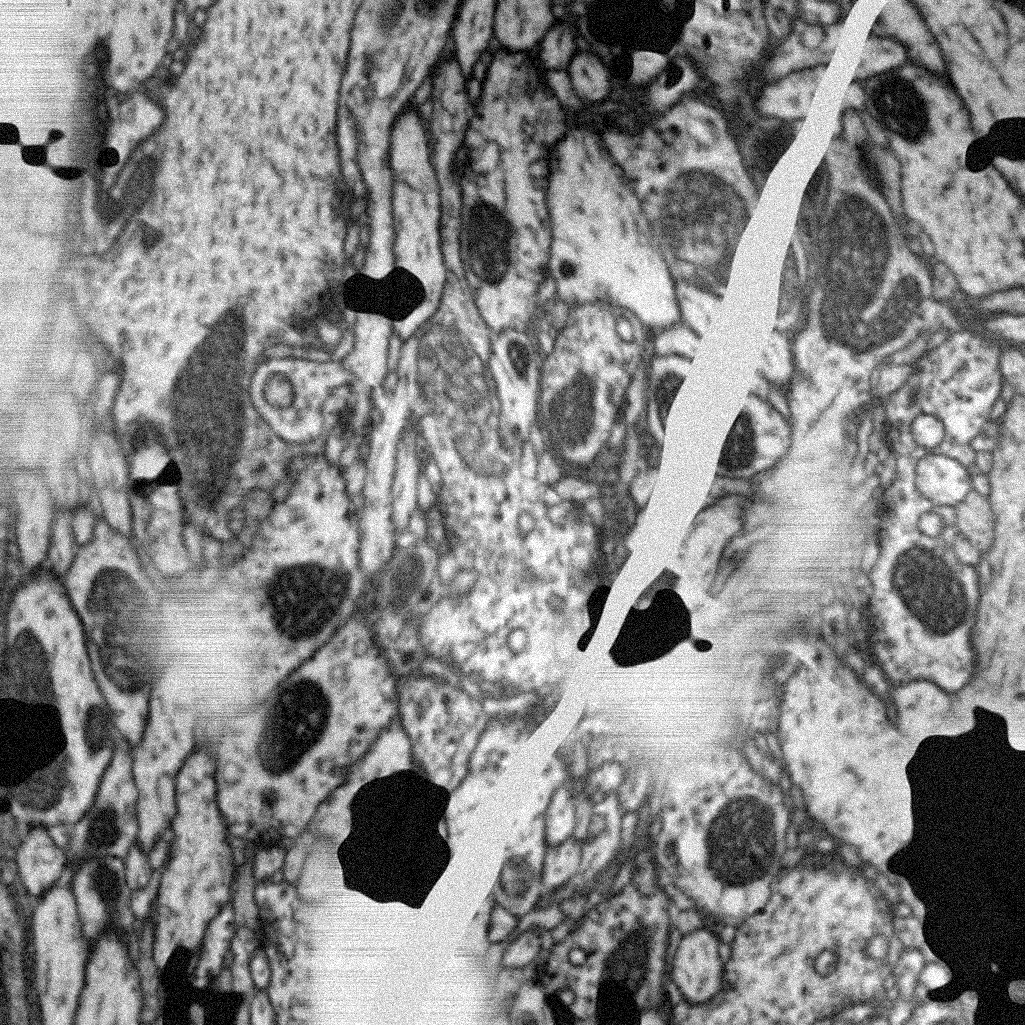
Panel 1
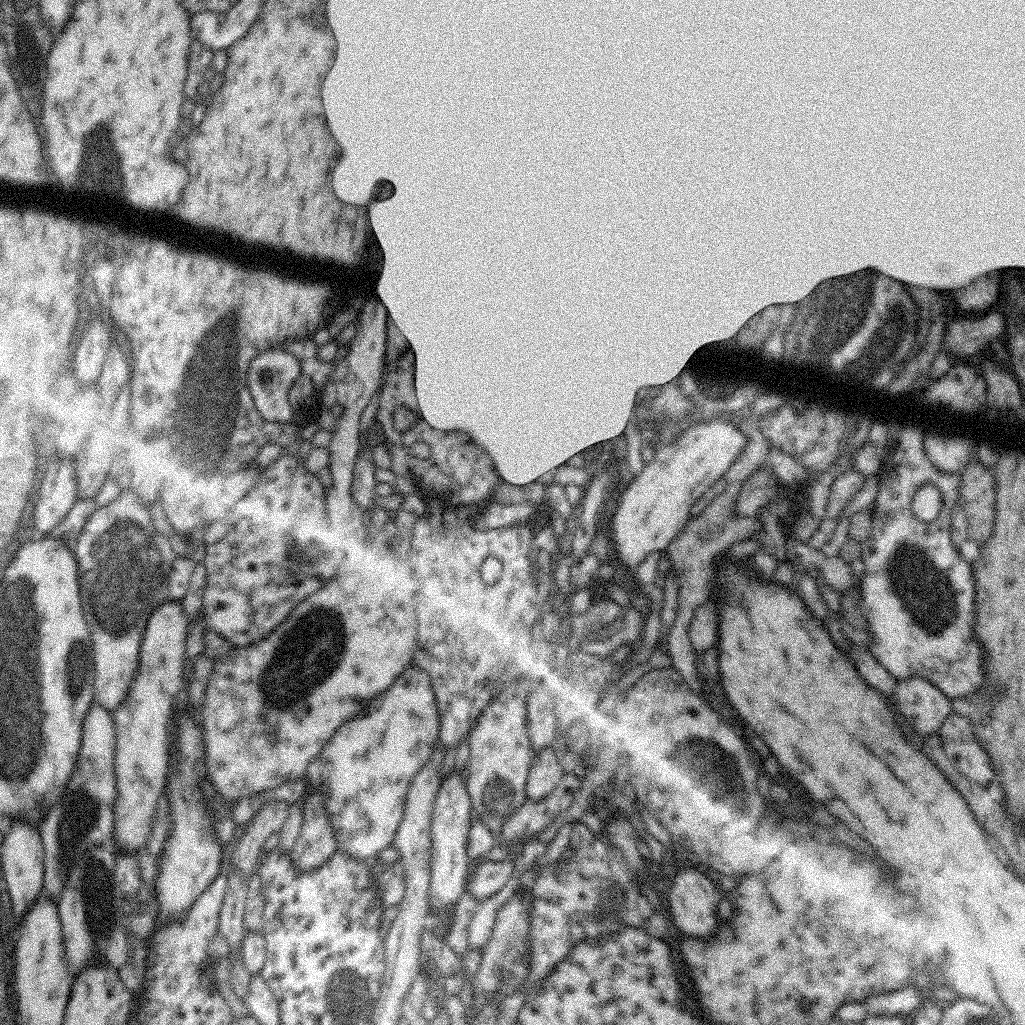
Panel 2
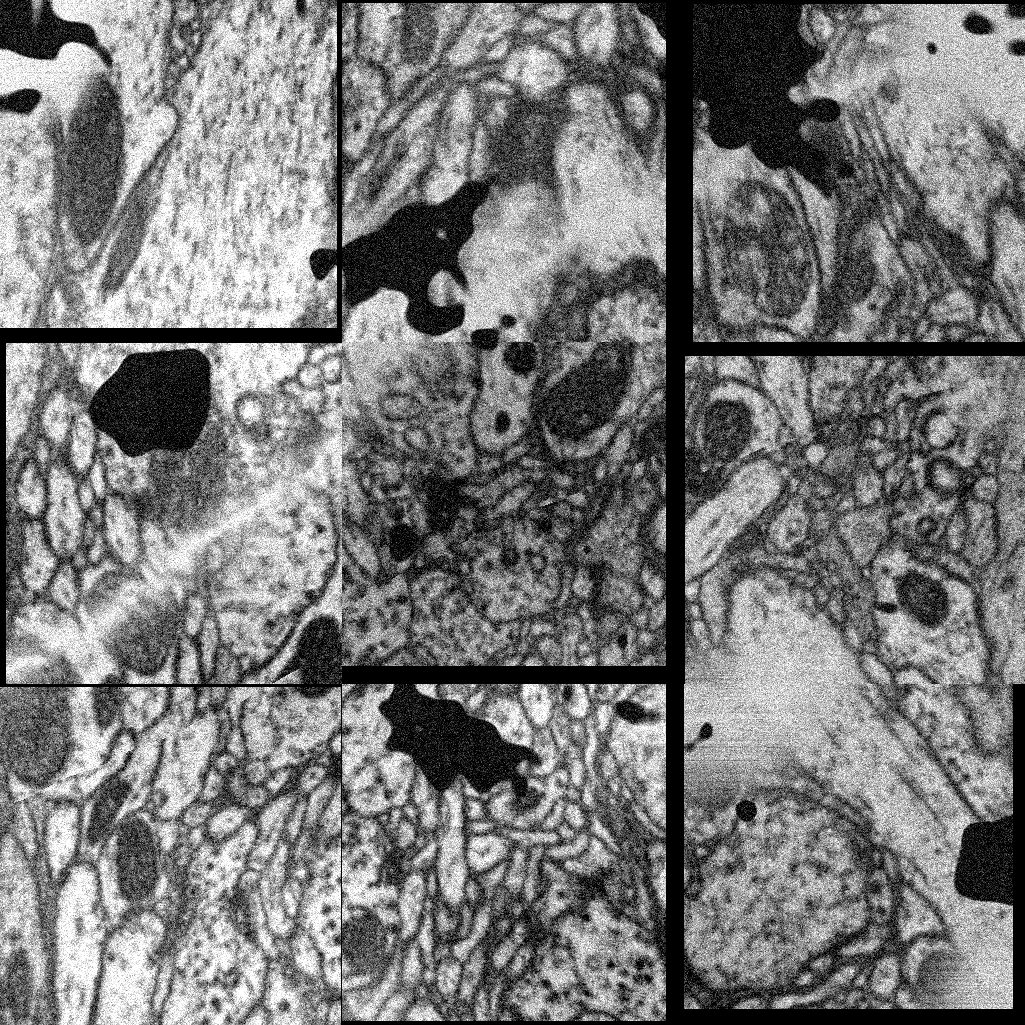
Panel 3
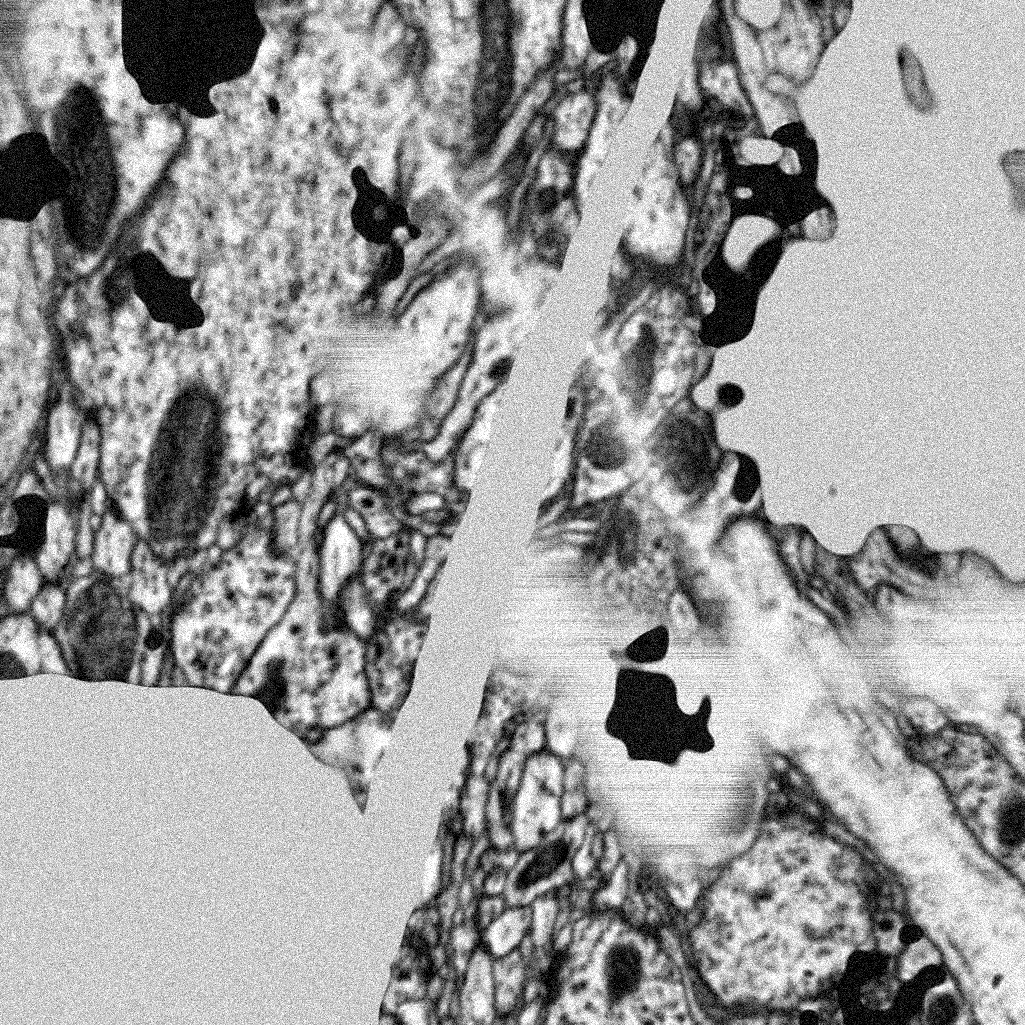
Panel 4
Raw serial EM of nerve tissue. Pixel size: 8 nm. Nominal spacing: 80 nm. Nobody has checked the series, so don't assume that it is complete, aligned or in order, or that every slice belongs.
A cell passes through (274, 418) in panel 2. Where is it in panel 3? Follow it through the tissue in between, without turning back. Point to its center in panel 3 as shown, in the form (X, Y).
(252, 410)

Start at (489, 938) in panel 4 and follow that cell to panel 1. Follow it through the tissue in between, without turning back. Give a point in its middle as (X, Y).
(520, 954)

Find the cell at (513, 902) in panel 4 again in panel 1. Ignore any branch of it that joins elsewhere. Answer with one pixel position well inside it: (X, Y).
(597, 854)

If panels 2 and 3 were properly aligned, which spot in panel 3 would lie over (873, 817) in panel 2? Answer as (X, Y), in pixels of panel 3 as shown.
(848, 780)

